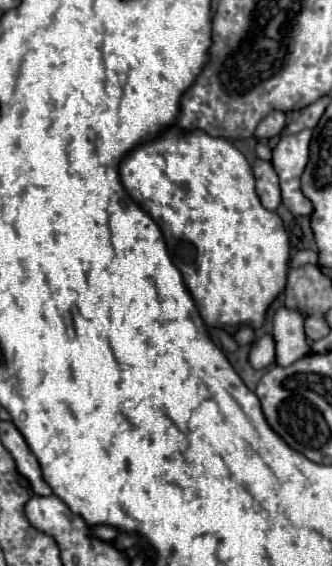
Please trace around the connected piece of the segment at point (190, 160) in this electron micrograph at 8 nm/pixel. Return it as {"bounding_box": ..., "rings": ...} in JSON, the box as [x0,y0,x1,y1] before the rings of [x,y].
{"bounding_box":[120,128,290,334],"rings":[[[170,128],[156,142],[140,144],[126,154],[120,164],[120,180],[130,198],[160,226],[170,258],[174,258],[205,324],[229,334],[242,326],[262,328],[270,304],[284,292],[290,244],[280,216],[260,204],[254,174],[242,152],[226,138],[212,138],[200,130],[182,134],[178,128]]]}

